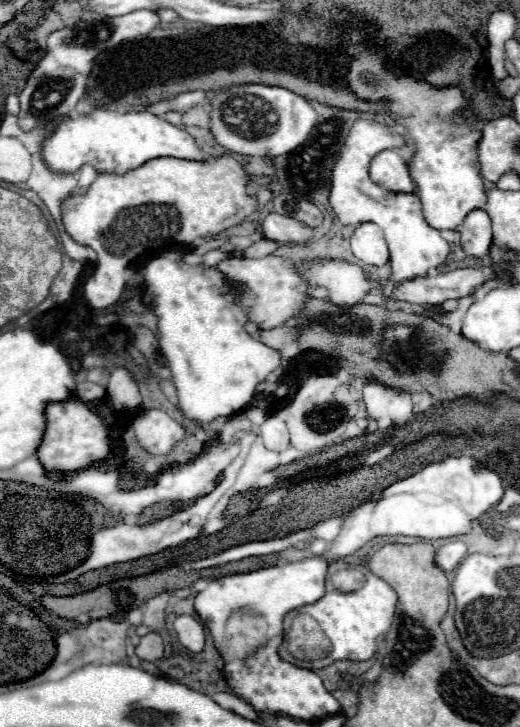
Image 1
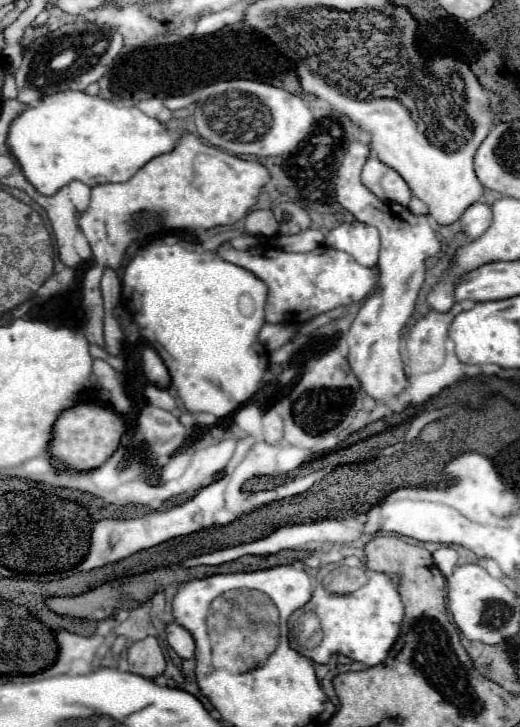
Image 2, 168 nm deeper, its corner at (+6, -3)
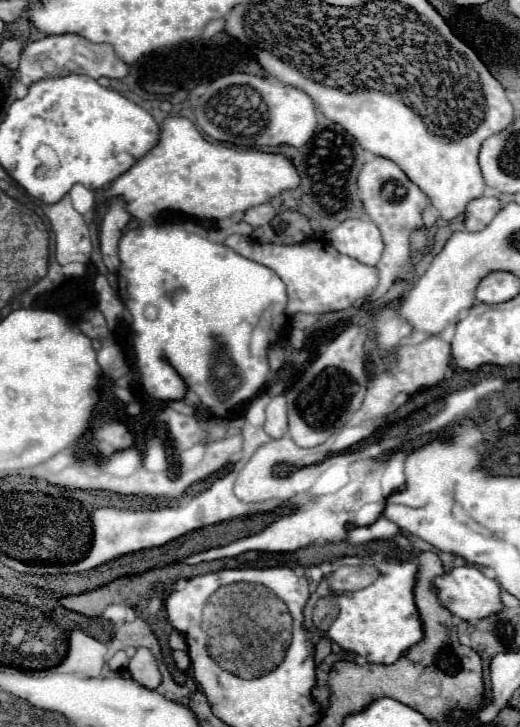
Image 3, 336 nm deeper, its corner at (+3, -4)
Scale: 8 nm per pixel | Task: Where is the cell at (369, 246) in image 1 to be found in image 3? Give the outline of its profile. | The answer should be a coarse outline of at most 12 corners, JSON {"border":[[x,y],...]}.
{"border":[[363,218],[341,222],[325,238],[367,266],[383,252],[379,228]]}

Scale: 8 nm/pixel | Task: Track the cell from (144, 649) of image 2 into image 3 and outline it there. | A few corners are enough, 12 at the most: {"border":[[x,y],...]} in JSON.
{"border":[[137,648],[129,662],[135,682],[161,684],[161,672],[149,648]]}

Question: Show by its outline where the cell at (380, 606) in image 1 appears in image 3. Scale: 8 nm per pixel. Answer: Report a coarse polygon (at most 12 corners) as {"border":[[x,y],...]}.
{"border":[[381,564],[339,594],[325,632],[343,650],[393,664],[423,638],[417,564]]}

